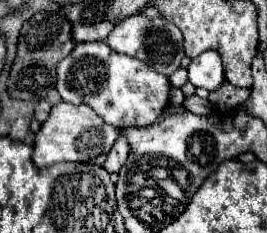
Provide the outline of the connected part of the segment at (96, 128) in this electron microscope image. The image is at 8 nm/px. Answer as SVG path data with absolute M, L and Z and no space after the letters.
M60 101L52 107L48 119L40 125L36 137L34 137L34 153L32 161L38 167L48 167L58 161L78 161L78 163L94 163L104 165L106 153L118 139L118 129L104 123L94 109L86 105L72 105L66 101Z

